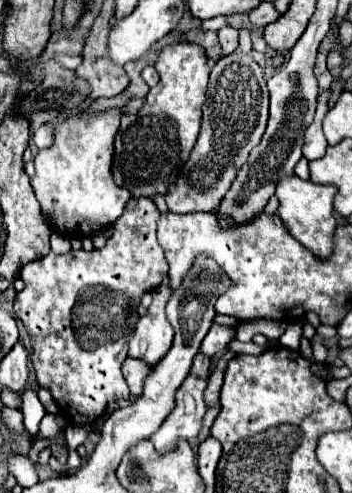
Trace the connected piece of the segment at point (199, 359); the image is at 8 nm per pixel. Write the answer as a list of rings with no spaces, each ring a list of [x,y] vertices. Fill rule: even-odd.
[[[197,354],[195,360],[193,360],[193,366],[191,366],[191,376],[207,380],[209,378],[209,364],[211,364],[211,360],[207,356]]]

